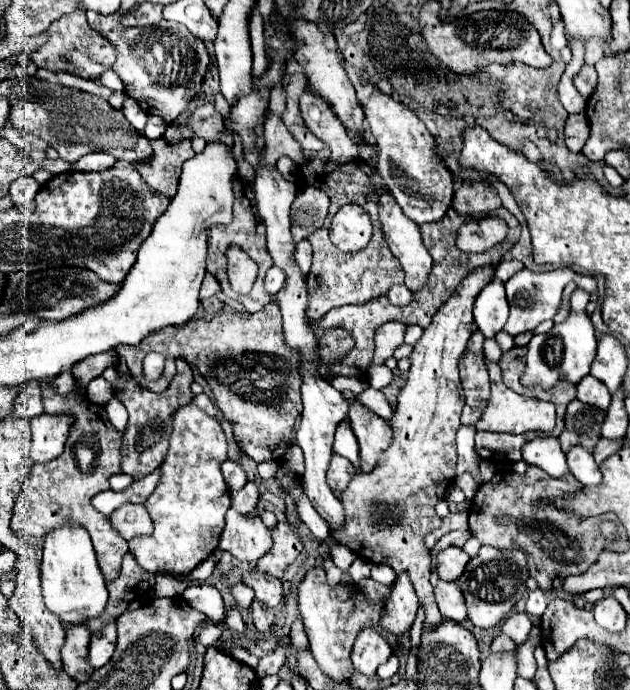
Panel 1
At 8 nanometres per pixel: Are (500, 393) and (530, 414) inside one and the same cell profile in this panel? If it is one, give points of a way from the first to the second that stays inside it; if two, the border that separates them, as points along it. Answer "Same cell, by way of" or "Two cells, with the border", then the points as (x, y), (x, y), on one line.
Same cell, by way of (512, 406)

